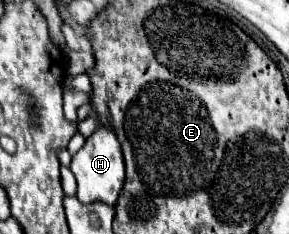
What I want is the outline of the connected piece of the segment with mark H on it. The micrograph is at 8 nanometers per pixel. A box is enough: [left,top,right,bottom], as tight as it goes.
[70,124,124,206]

